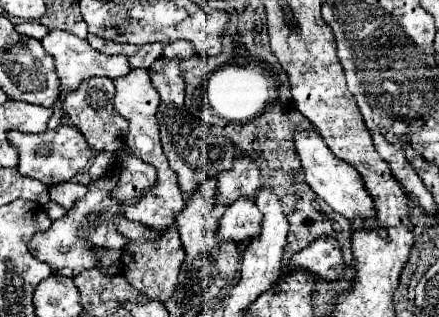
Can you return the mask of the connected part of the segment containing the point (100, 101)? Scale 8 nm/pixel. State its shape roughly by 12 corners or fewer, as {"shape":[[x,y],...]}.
{"shape":[[94,77],[60,109],[96,151],[116,153],[128,121],[112,79]]}

